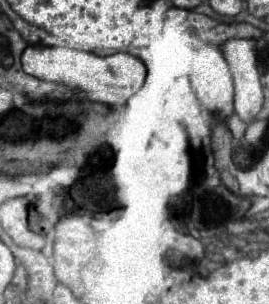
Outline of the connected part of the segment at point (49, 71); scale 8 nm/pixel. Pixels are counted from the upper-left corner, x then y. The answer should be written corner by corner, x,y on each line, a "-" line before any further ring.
29,46
23,56
23,70
39,80
59,82
71,88
79,88
87,94
89,100
117,106
125,104
129,96
133,96
145,82
145,66
139,58
131,54
113,54
113,56
95,56
91,52
83,50
71,50
71,48
49,48
49,46

